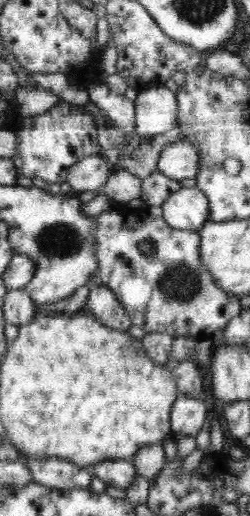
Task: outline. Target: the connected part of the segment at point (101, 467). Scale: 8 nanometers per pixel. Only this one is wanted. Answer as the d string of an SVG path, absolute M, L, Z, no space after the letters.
M122 458L92 464L90 470L107 486L116 486L116 488L125 491L132 486L137 474L136 465L132 463L132 460Z

